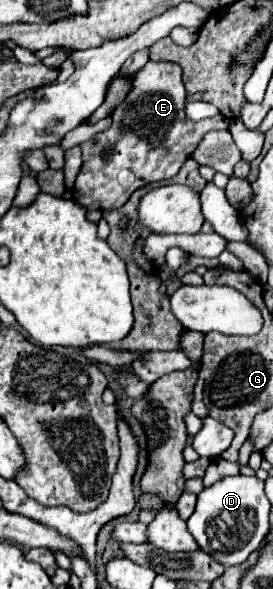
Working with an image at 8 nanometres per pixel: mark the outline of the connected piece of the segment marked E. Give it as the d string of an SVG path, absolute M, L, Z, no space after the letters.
M148 60L136 74L128 98L112 112L114 122L110 130L80 144L84 162L74 182L74 200L86 210L106 212L120 208L136 188L176 176L202 136L228 124L222 116L208 118L206 122L190 122L184 116L184 100L182 68L172 62Z

